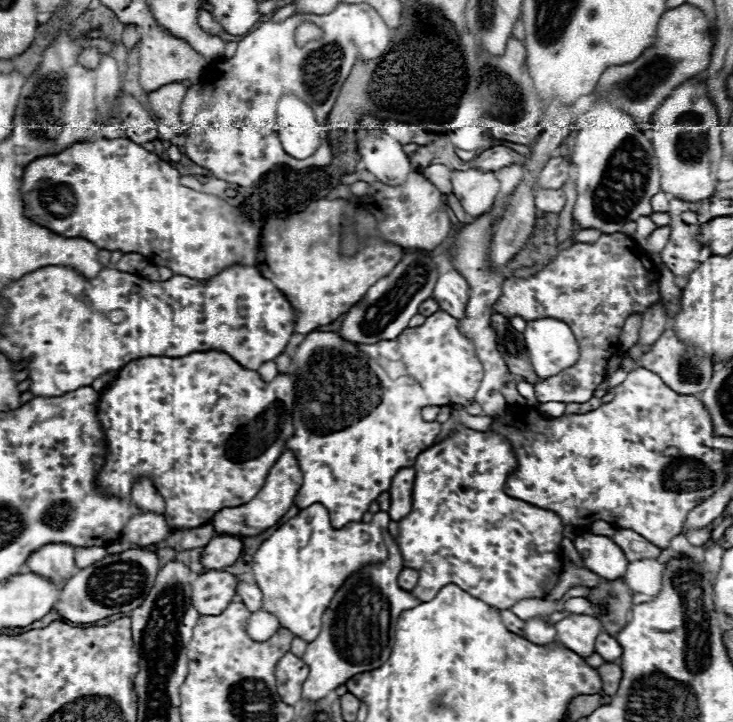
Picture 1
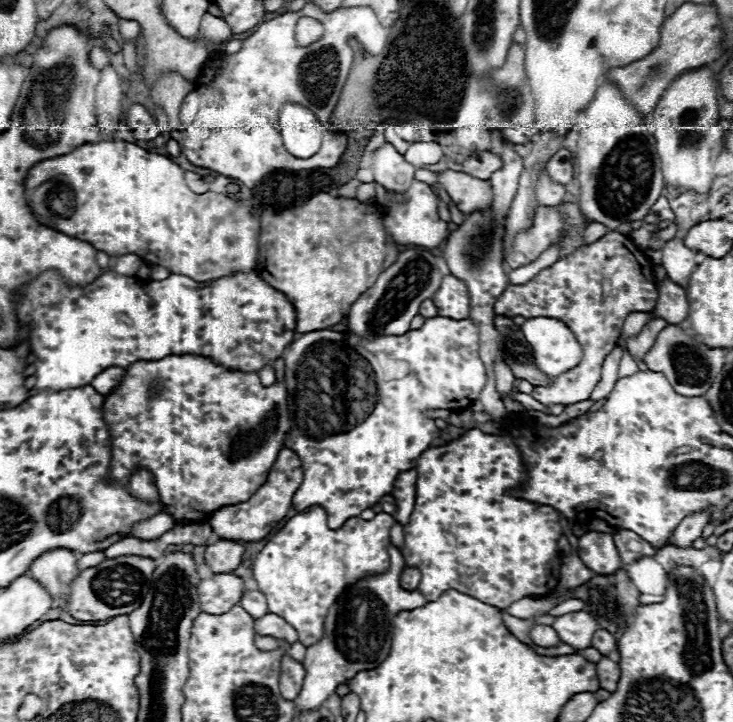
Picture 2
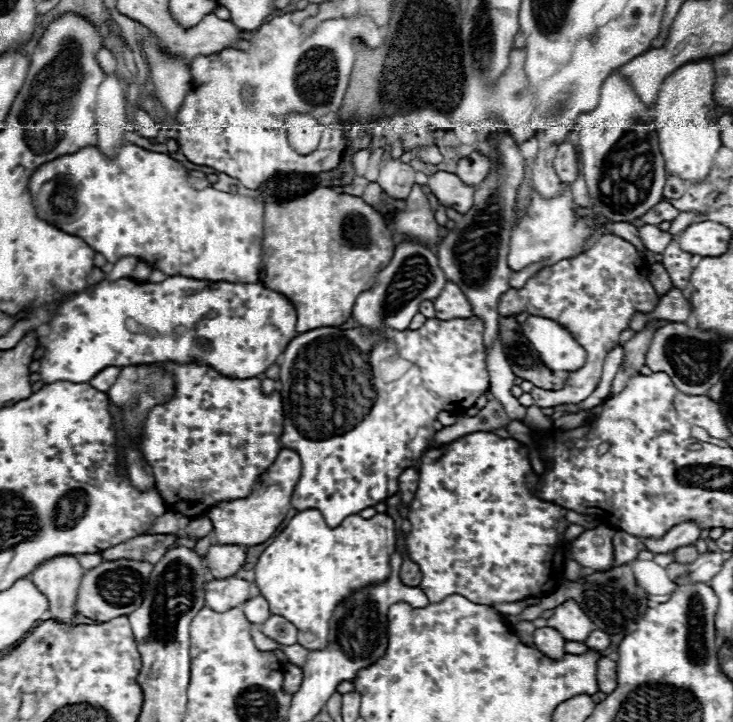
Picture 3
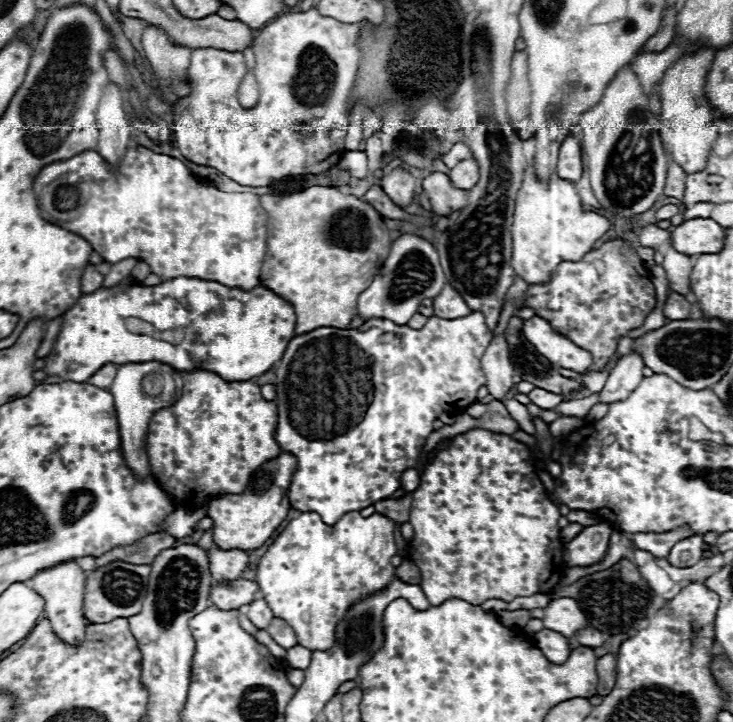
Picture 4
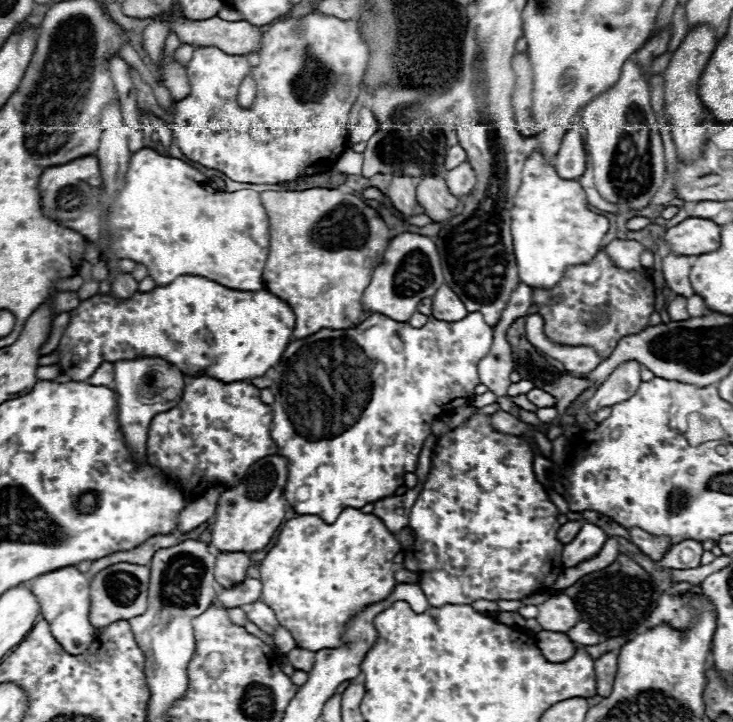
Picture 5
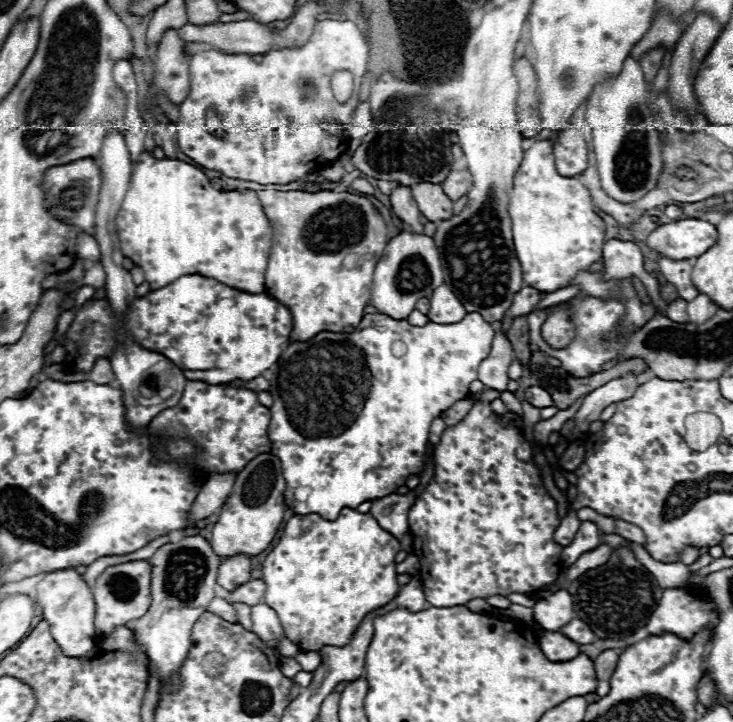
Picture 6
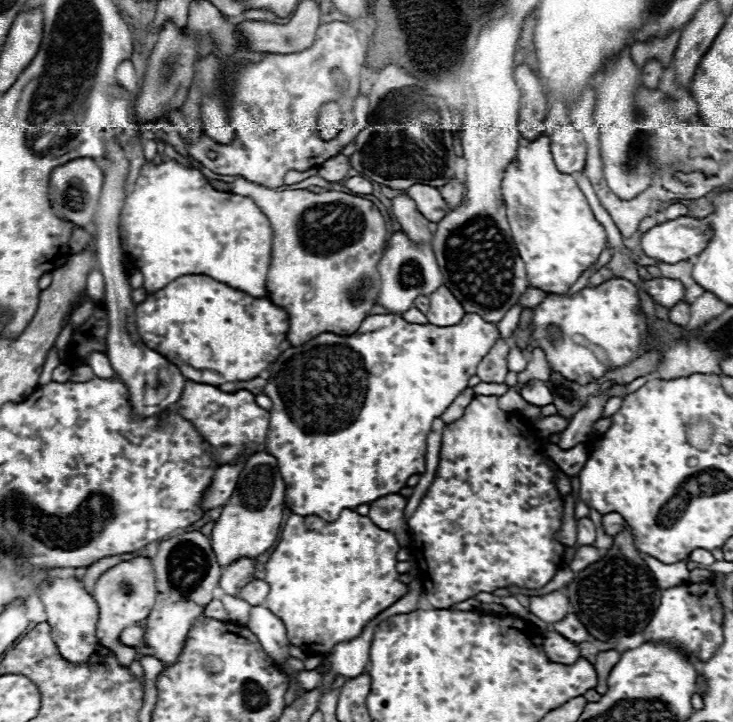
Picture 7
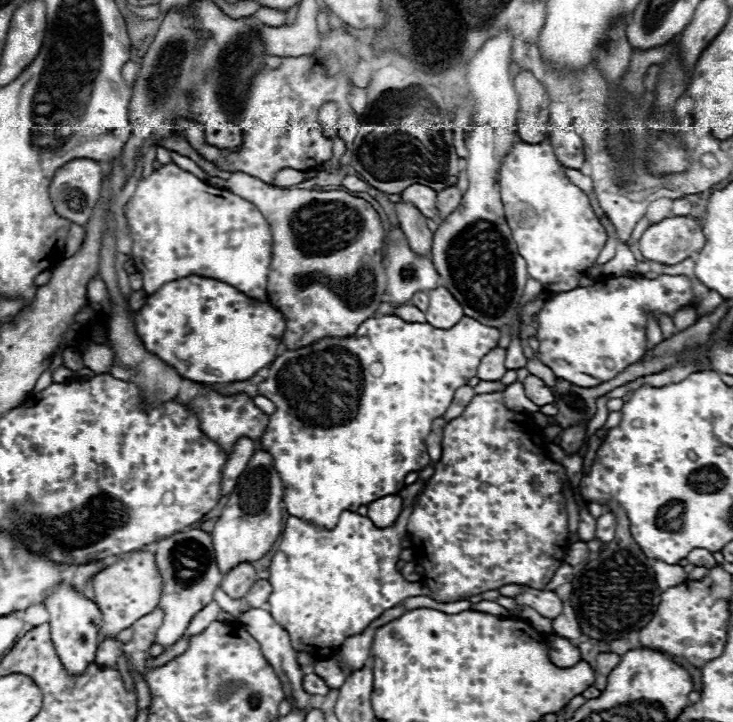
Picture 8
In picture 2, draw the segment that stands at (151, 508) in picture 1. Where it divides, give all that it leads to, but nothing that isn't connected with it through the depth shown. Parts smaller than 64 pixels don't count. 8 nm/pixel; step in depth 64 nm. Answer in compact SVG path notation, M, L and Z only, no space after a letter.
M138 468L136 472L132 472L128 490L140 500L150 500L150 502L158 500L158 490L156 490L156 484L154 484L154 478L144 468Z

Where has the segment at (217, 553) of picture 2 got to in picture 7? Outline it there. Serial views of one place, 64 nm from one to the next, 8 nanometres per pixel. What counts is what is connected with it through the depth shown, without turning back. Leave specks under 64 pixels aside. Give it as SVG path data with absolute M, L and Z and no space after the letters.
M242 558L236 560L234 564L226 566L222 570L222 578L220 578L220 586L226 594L230 596L238 596L238 592L250 584L254 578L254 564L250 558Z

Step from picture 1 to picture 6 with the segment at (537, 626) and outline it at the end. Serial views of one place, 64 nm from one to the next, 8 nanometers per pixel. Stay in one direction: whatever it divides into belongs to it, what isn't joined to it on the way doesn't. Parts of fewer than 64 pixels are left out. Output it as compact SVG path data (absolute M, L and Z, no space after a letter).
M542 632L540 634L540 648L542 652L552 660L552 662L568 662L574 660L580 650L578 644L568 640L564 634L560 632Z

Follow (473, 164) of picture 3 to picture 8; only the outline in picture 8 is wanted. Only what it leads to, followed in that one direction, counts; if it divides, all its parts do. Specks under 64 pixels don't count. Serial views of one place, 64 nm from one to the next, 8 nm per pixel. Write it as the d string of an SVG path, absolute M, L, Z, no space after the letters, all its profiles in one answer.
M450 186L446 190L440 190L438 192L438 220L444 222L460 204L460 190L456 186Z

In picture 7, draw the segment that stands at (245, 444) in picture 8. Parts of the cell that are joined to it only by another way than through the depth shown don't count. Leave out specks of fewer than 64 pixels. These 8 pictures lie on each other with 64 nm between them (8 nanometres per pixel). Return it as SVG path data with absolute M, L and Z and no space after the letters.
M240 458L236 464L224 464L216 470L212 486L206 490L206 494L202 498L204 510L216 508L216 506L228 502L228 498L232 496L232 492L236 488L236 480L244 468L244 462L246 462L246 458Z

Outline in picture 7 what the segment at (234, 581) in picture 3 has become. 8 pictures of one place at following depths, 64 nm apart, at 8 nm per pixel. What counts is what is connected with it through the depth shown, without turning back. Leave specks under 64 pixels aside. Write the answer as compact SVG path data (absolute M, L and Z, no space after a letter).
M254 580L238 594L238 598L246 600L250 606L260 606L260 604L264 604L268 592L270 592L270 586L264 580Z

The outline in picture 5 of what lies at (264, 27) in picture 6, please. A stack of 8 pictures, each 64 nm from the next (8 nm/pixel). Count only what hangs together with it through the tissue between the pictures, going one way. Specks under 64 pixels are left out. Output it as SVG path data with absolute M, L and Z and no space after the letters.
M218 16L210 18L208 22L194 22L188 18L174 20L172 32L176 32L184 44L216 46L220 50L226 50L226 54L258 52L262 36L262 30L248 24L246 20L226 22Z

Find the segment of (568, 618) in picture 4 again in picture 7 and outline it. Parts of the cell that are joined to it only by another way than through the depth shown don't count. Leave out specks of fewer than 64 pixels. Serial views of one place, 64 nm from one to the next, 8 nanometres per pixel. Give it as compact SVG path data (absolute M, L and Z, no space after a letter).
M558 592L530 596L530 606L532 606L532 612L538 618L542 618L546 624L554 624L554 622L562 620L570 610L568 598Z

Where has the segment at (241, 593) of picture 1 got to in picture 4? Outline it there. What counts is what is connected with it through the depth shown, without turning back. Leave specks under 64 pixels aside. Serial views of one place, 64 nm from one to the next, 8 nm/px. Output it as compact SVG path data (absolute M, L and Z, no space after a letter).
M258 598L258 600L254 600L252 604L246 606L246 616L258 628L268 628L270 622L272 622L272 618L274 618L272 610L268 608L268 604L262 598Z

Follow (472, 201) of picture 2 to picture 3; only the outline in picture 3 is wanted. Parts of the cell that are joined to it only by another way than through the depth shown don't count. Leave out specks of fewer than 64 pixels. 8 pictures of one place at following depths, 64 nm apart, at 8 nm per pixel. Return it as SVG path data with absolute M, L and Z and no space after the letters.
M436 172L432 176L428 176L428 184L426 184L432 194L438 198L438 202L444 208L454 208L456 212L464 214L474 200L474 186L466 186L460 182L458 176L450 174L450 172Z

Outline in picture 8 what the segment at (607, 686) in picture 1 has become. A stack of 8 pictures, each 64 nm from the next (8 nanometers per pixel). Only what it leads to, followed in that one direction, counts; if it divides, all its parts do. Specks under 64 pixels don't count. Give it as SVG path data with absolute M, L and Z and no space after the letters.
M602 652L602 654L598 654L598 658L596 658L596 668L594 668L594 672L596 672L596 682L594 682L594 686L598 688L598 690L604 690L604 686L606 686L606 676L612 672L612 668L616 668L618 666L618 662L620 662L620 656L618 654L614 654L614 652Z

